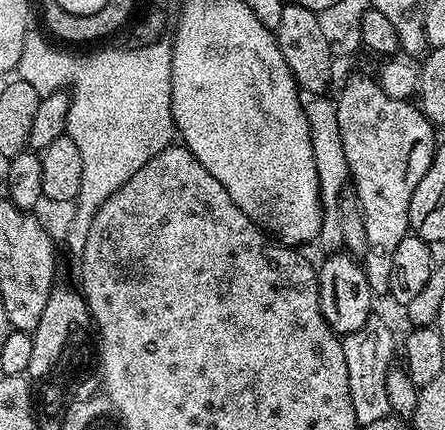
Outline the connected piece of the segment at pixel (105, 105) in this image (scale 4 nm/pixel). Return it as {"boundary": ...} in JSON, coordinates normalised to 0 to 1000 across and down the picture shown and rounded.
{"boundary":[[[63,77],[56,112],[47,112],[40,179],[74,195],[74,205],[83,205],[94,223],[110,209],[106,153],[133,153],[124,172],[144,191],[135,193],[155,205],[160,240],[148,319],[160,321],[182,353],[182,447],[166,481],[169,509],[151,526],[151,572],[169,595],[178,595],[191,577],[209,502],[222,491],[227,474],[236,474],[236,465],[245,465],[245,456],[254,456],[254,447],[263,447],[263,437],[272,437],[272,428],[281,428],[281,419],[290,419],[290,409],[299,409],[308,391],[326,391],[326,381],[335,381],[335,372],[344,372],[353,353],[396,328],[398,305],[384,258],[384,109],[373,95],[362,95],[306,116],[222,116],[216,126],[191,128],[189,135],[166,135],[164,128],[112,107],[92,81]]]}

